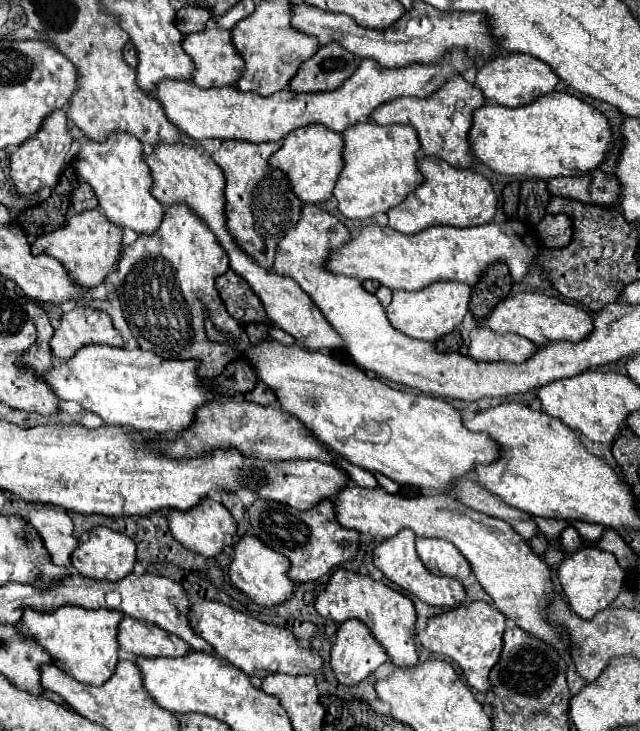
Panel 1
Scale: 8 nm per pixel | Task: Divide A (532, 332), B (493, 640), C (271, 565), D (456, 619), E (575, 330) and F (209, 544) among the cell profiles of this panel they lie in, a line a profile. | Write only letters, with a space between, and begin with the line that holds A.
A E
B D
C
F

